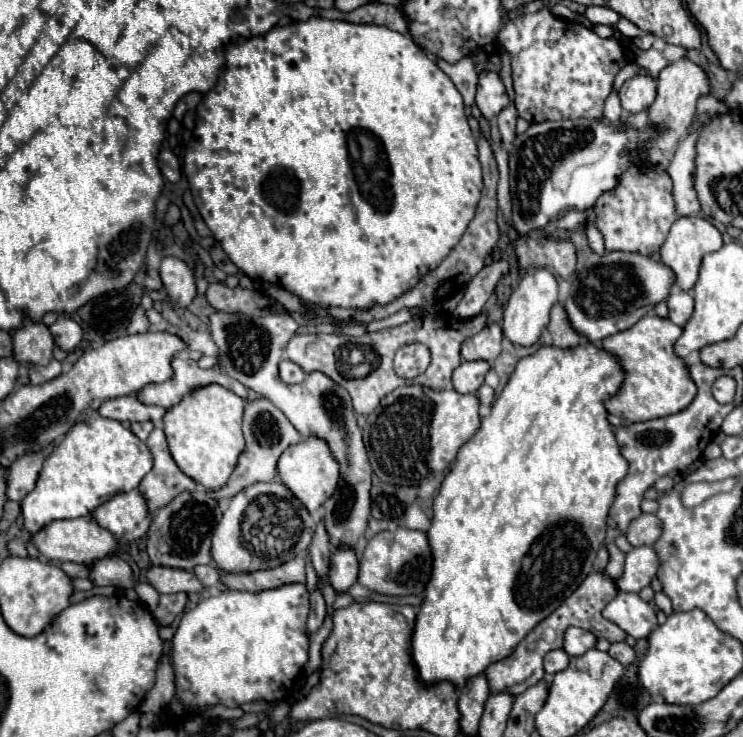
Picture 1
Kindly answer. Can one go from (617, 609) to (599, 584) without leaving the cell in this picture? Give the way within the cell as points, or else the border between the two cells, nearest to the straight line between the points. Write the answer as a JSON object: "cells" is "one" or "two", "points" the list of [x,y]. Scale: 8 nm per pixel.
{"cells":"two","points":[[618,592],[618,595],[603,609],[602,614],[605,619],[615,623],[615,625],[621,627],[628,634]]}

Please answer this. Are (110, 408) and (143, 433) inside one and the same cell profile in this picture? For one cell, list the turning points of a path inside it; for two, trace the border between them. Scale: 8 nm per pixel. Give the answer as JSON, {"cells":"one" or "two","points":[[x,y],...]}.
{"cells":"two","points":[[127,425],[134,422],[145,422],[150,420],[157,425]]}

